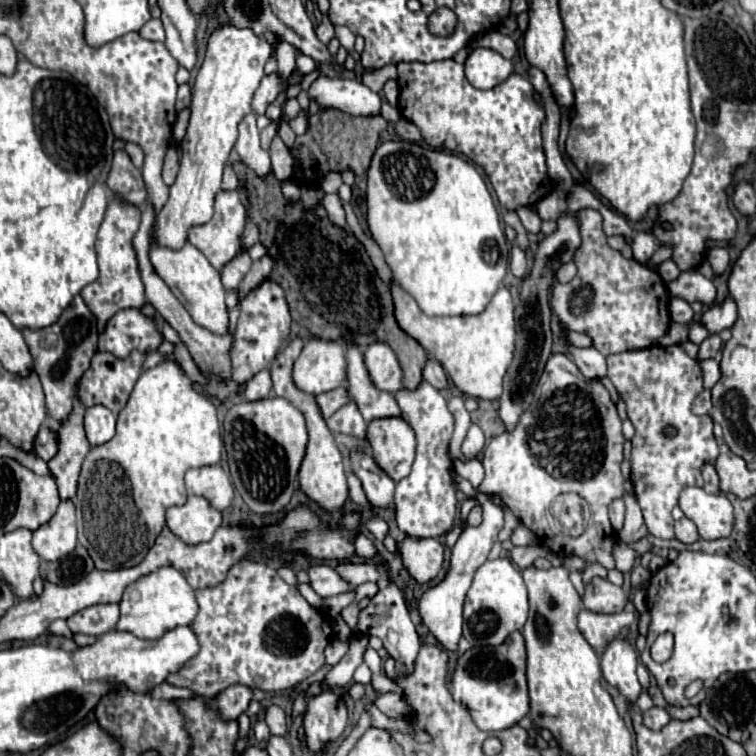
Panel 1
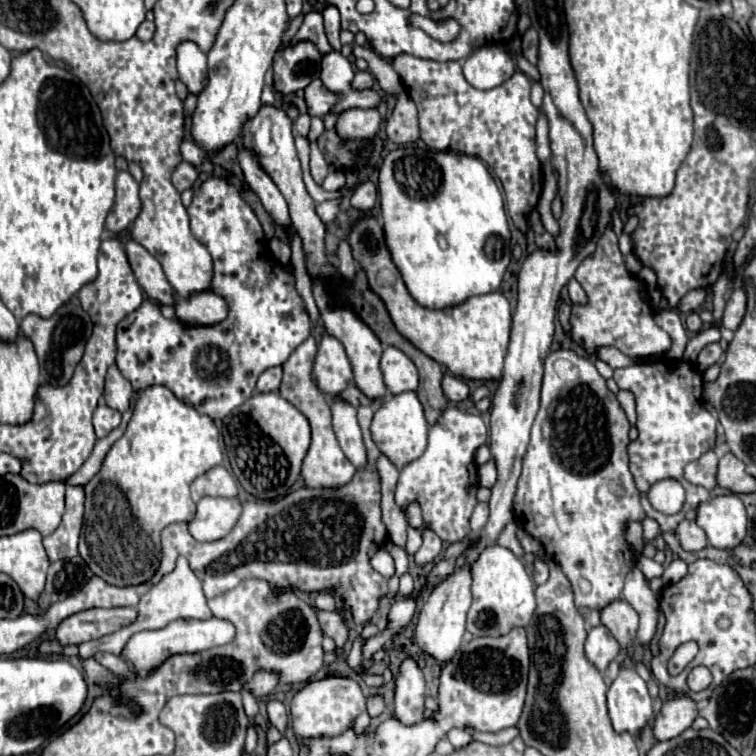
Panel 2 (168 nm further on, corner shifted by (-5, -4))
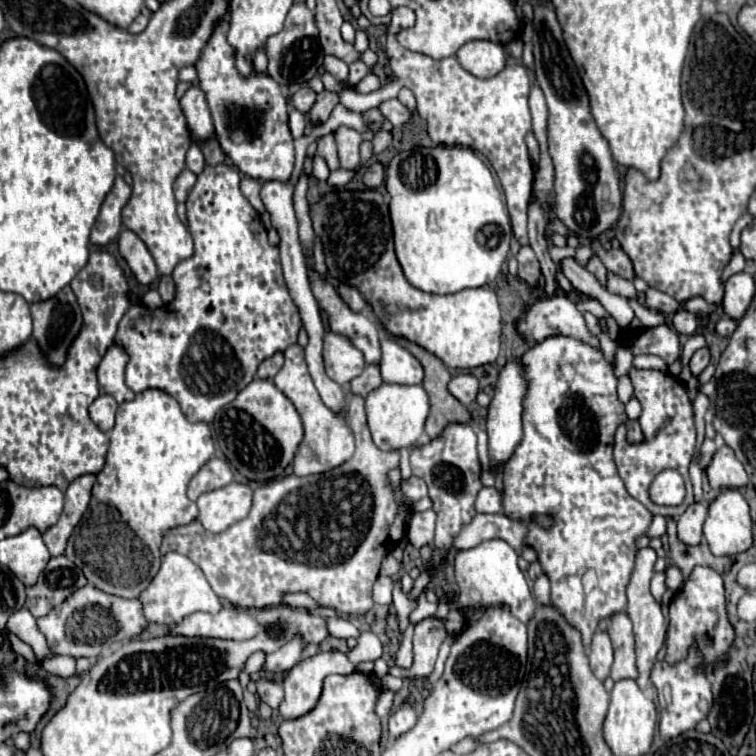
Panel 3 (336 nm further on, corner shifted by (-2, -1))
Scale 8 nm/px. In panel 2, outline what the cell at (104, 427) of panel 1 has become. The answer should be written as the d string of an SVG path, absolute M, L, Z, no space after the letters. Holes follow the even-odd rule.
M100 403L94 411L94 431L96 431L98 439L106 437L112 429L116 429L120 425L120 419L122 419L120 411L108 407L106 403Z

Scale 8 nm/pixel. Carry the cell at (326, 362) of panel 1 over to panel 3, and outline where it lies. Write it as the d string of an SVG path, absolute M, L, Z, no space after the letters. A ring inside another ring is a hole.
M333 332L323 338L323 360L327 376L341 386L347 386L365 368L363 354L345 336Z

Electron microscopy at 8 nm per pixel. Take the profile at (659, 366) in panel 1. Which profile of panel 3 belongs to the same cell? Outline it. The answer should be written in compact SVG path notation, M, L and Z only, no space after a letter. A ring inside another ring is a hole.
M631 368L629 370L629 378L633 382L635 388L635 398L641 402L641 416L639 416L639 424L643 430L643 442L631 444L626 440L626 426L622 424L615 433L613 443L613 456L615 456L615 464L619 470L619 476L625 482L627 492L639 500L641 504L647 506L647 510L651 514L661 514L665 518L673 518L677 520L685 508L689 504L693 504L693 488L691 488L691 480L689 480L689 464L695 452L695 442L697 442L697 430L695 430L695 412L693 412L693 404L685 392L685 386L681 384L681 380L677 380L675 376L661 372L661 370L639 370L639 368ZM667 468L679 470L683 474L685 486L687 486L687 496L683 500L681 506L677 508L659 508L657 504L653 504L649 500L647 488L651 484L651 480L655 478L653 474L659 474Z

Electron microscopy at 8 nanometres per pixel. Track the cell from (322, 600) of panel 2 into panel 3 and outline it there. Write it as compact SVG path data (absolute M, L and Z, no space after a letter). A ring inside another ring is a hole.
M293 594L293 596L285 596L285 600L283 600L283 602L291 604L293 608L307 608L307 610L317 610L317 608L319 608L319 604L317 604L313 598L305 596L305 594Z

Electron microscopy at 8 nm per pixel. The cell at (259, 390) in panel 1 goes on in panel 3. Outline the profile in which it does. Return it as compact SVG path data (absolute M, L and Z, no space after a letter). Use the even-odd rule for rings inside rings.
M277 352L277 354L273 354L271 358L267 358L267 360L263 360L263 362L259 364L257 378L271 380L271 378L275 378L275 374L281 370L281 366L283 366L283 354Z

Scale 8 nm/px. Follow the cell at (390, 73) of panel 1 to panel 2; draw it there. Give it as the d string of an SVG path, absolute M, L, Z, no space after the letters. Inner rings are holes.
M356 71L354 79L352 79L352 87L362 91L362 89L370 89L372 85L374 85L374 79L372 79L372 75L368 71Z

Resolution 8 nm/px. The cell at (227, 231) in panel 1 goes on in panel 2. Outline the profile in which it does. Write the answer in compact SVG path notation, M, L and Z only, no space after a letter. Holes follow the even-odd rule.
M208 177L200 183L198 189L194 189L188 217L192 235L212 255L212 293L220 295L226 301L228 317L214 325L190 325L178 319L158 319L158 309L146 309L146 303L142 303L136 311L126 315L118 323L116 365L132 383L134 391L144 391L150 385L164 385L182 403L188 403L202 415L220 421L254 393L256 381L262 371L282 365L290 357L290 353L310 335L312 325L302 297L294 287L292 271L272 259L258 217L246 205L240 191L226 177Z

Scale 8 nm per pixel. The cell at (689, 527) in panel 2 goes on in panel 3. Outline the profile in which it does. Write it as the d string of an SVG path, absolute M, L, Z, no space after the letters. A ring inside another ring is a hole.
M691 504L679 518L677 522L677 534L679 534L679 540L687 546L697 546L701 544L701 538L703 538L703 522L705 522L705 516L707 516L707 508L703 504Z

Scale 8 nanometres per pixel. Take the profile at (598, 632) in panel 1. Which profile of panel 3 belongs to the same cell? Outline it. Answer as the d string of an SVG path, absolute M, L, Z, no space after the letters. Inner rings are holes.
M597 630L593 634L593 640L589 644L589 664L593 674L599 680L605 680L609 676L609 668L613 662L613 648L611 648L611 640L607 636L607 632Z

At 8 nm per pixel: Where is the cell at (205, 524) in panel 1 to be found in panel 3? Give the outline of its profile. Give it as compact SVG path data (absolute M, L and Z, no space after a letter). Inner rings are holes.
M229 484L225 488L205 492L199 496L199 522L205 530L219 534L225 532L229 526L237 524L249 514L251 504L251 488L245 484Z

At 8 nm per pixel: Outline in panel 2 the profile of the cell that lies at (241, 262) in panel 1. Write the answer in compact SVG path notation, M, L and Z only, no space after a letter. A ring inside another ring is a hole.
M215 293L193 294L190 297L176 295L176 317L184 323L214 325L226 319L226 301Z

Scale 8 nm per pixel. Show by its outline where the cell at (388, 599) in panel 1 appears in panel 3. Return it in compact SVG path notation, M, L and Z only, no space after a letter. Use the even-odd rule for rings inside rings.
M405 700L401 704L401 708L389 716L389 736L397 738L397 736L405 734L407 730L411 730L415 726L415 722L417 722L415 706L409 700Z

